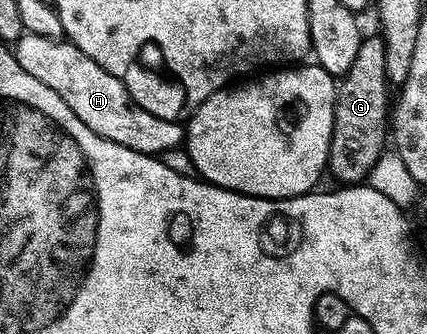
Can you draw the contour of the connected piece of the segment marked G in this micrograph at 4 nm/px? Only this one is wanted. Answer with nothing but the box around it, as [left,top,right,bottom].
[328,35,388,186]

